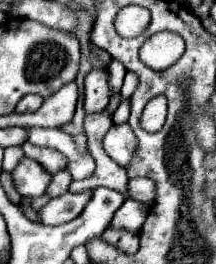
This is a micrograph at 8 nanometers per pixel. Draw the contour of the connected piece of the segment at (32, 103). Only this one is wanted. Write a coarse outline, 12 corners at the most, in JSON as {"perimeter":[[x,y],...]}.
{"perimeter":[[26,95],[16,105],[16,113],[34,113],[42,97]]}

